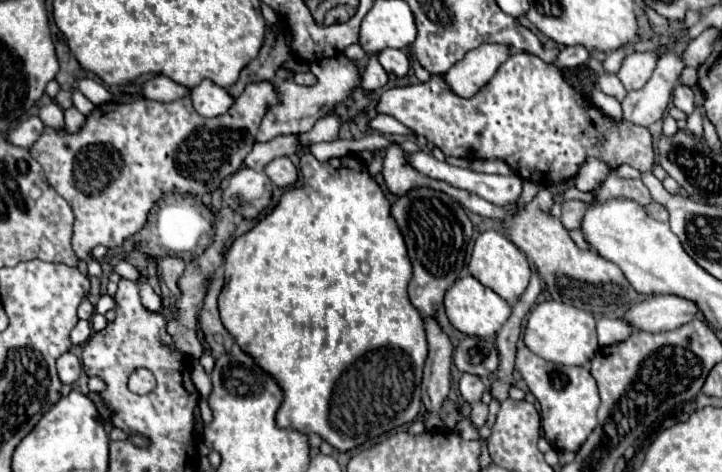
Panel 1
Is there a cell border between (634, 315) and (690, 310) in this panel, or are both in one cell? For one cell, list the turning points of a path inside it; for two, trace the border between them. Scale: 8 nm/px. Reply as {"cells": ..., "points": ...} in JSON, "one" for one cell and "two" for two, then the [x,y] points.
{"cells":"one","points":[[662,304]]}

